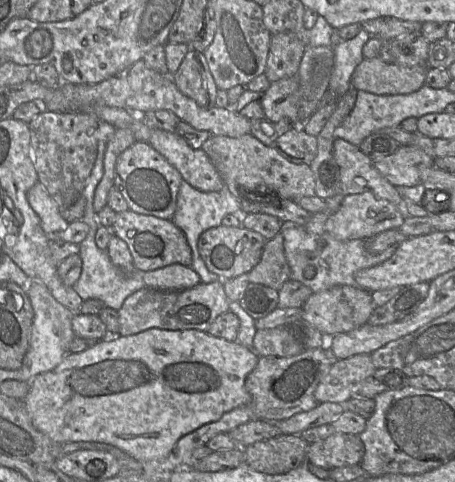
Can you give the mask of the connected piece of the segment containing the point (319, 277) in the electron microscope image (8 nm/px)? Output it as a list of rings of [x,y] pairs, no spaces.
[[[341,193],[325,200],[327,212],[312,214],[306,225],[285,225],[281,231],[284,239],[285,255],[291,269],[291,280],[298,281],[309,287],[313,292],[319,292],[336,285],[359,287],[355,274],[362,269],[376,266],[389,259],[398,245],[391,245],[379,254],[371,254],[367,250],[367,240],[338,240],[325,232],[325,222],[328,216],[340,206]]]

